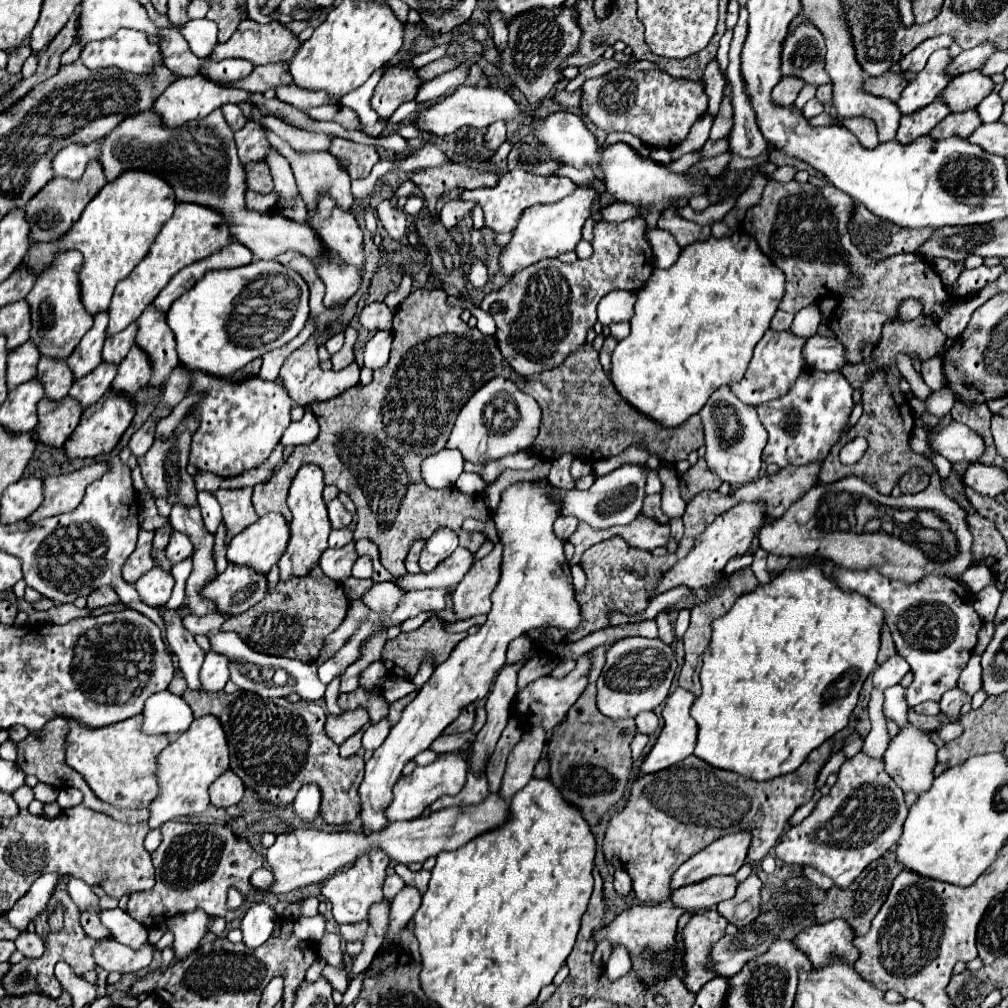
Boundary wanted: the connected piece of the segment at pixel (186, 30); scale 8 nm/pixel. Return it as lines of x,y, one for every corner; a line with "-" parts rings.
208,18
190,20
184,26
174,26
174,28
186,38
186,42
190,44
190,50
200,58
210,56
218,44
216,22
212,22

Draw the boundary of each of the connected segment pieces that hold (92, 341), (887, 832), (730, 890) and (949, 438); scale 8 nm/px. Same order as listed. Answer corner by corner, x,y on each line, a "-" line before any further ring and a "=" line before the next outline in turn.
108,312
96,314
92,328
84,334
76,350
68,356
68,364
74,372
74,380
92,372
102,362
102,346
106,340
106,328
108,328
=
858,752
842,764
838,782
816,802
812,814
780,838
776,856
786,864
812,866
832,878
838,888
846,888
872,860
898,842
906,816
904,792
888,776
884,762
=
712,876
696,884
680,886
672,890
672,904
684,910
708,910
718,906
722,900
730,900
736,894
734,876
=
952,422
944,430
940,430
930,440
930,444
938,454
946,456
952,464
956,462
976,464
984,454
984,440
980,438
980,434
958,422

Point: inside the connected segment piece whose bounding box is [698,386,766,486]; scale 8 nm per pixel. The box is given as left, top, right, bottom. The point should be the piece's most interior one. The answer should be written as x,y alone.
740,463

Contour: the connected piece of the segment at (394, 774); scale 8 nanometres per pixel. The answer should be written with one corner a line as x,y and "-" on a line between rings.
518,482
502,492
500,506
494,512
494,522
496,522
500,542
504,544
504,560
502,560
502,578
500,578
496,590
492,592
492,610
488,612
488,620
478,630
478,634
466,636
452,650
450,658
434,670
430,680
420,688
418,696
404,708
400,722
390,730
384,744
378,750
374,750
372,758
366,762
364,780
358,788
360,800
362,800
364,830
380,830
380,828
388,826
388,820
384,818
382,810
392,800
392,786
402,776
402,768
406,766
406,762
412,760
418,752
430,748
430,744
442,734
442,730
450,722
456,720
456,714
460,714
460,710
464,706
484,698
488,694
496,672
506,664
506,648
514,638
518,638
534,628
560,628
560,630
574,632
580,626
580,622
582,622
580,604
576,602
570,564
566,562
566,556
564,556
564,548
562,548
564,542
560,538
556,538
552,532
552,524
556,518
558,518
556,502
552,502
544,494
544,490
534,490
534,486
528,482

